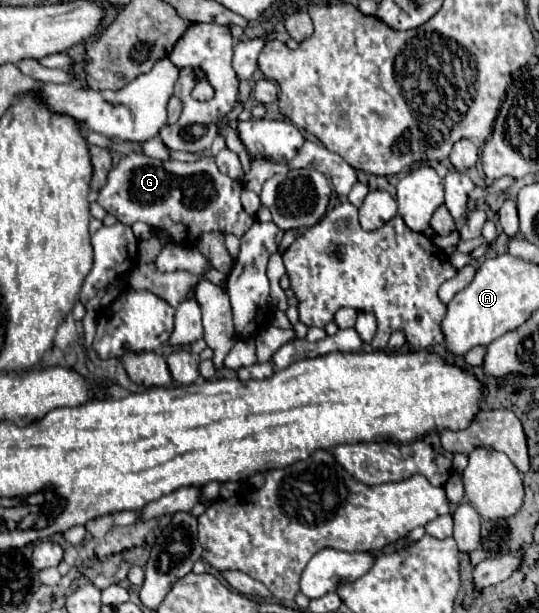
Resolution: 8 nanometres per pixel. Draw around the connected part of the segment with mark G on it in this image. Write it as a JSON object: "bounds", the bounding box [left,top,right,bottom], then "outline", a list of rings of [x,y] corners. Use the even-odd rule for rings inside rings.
{"bounds":[98,153,254,247],"outline":[[[130,153],[108,173],[108,181],[98,193],[98,203],[124,225],[144,221],[154,229],[164,229],[172,241],[192,247],[208,231],[242,237],[250,229],[254,219],[244,211],[240,191],[242,183],[220,173],[214,157],[182,163]]]}

